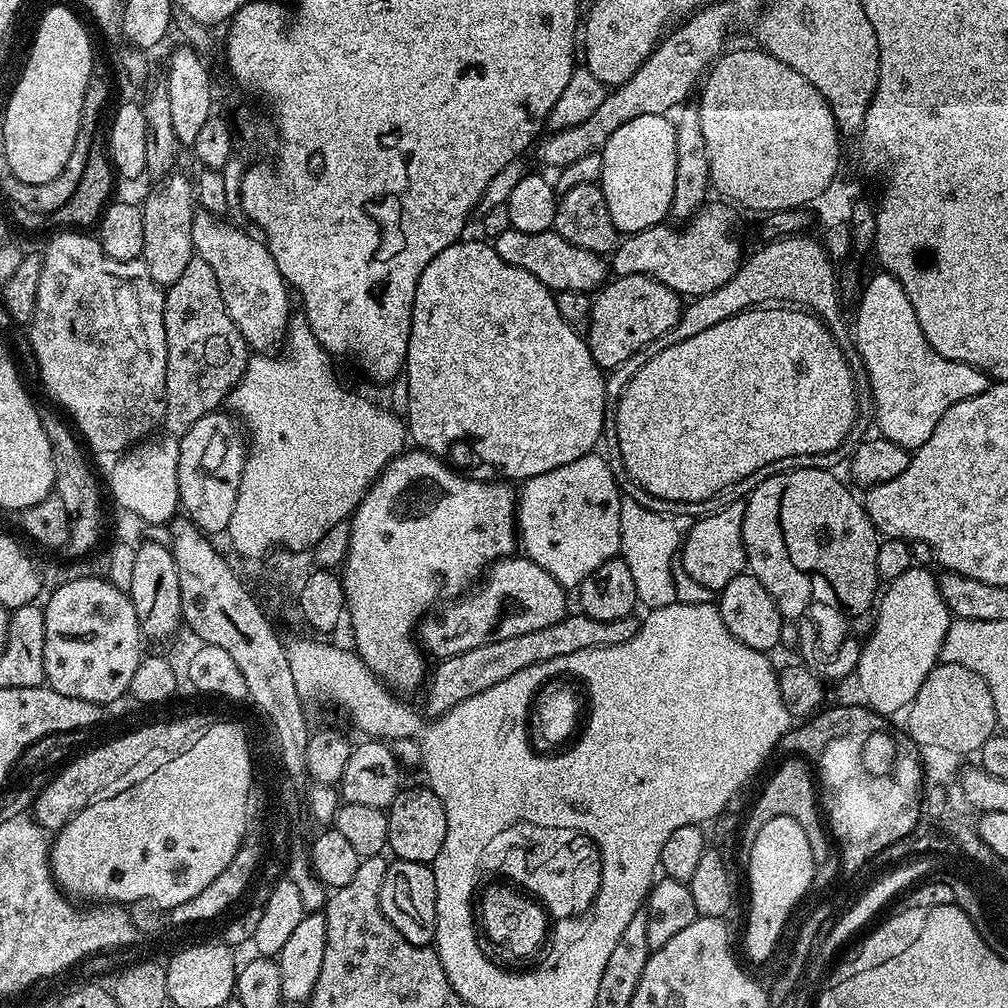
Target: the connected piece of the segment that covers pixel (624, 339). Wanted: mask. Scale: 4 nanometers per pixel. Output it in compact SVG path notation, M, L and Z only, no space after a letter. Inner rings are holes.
M626 275L611 280L599 289L591 303L586 333L591 356L602 370L616 368L651 344L654 338L668 333L680 320L684 309L681 296L651 276Z

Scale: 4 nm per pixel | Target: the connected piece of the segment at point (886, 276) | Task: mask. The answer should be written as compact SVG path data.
M877 271L877 276L863 285L859 293L860 309L856 312L854 332L856 328L856 352L868 371L868 384L872 387L872 404L876 407L876 424L880 427L879 435L896 443L898 446L915 450L922 447L934 434L934 426L938 426L938 418L954 406L954 402L962 402L971 396L982 394L990 387L989 377L969 364L954 362L942 358L926 342L926 334L922 334L922 326L918 326L918 314L914 314L914 306L910 306L910 298L906 298L906 290L886 271Z

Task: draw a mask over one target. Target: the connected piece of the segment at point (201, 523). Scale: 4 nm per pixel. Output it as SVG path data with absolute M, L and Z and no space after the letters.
M217 410L198 418L184 436L179 437L178 494L180 508L195 527L205 534L227 533L230 514L234 514L234 502L238 498L238 486L244 469L246 436L236 432L238 424L227 411Z

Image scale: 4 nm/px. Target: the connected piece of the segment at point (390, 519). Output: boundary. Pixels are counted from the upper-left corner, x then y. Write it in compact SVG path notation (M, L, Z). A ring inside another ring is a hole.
M405 450L400 453L400 455L396 456L387 464L383 470L380 471L379 476L377 476L376 481L371 484L368 488L368 493L362 498L362 502L356 507L355 512L352 513L350 517L350 536L349 536L349 546L348 552L344 556L344 561L342 563L342 579L344 582L344 606L346 609L346 620L347 623L352 623L352 640L356 643L354 646L354 652L357 656L360 656L361 661L379 679L383 681L384 684L388 686L388 688L395 690L397 693L403 694L402 692L412 692L415 690L416 687L423 685L426 680L426 672L424 676L424 656L425 653L422 651L421 645L417 643L414 639L414 633L417 631L418 625L422 619L422 617L433 611L437 606L443 605L445 602L451 602L467 593L469 589L473 587L487 573L488 569L492 567L493 564L496 563L497 560L505 559L513 553L517 551L518 548L518 496L517 493L514 491L513 485L508 482L501 482L499 479L496 480L471 480L468 476L463 476L460 472L455 472L452 468L447 468L446 465L443 464L441 457L439 455L433 454L431 452L426 452L423 450Z

